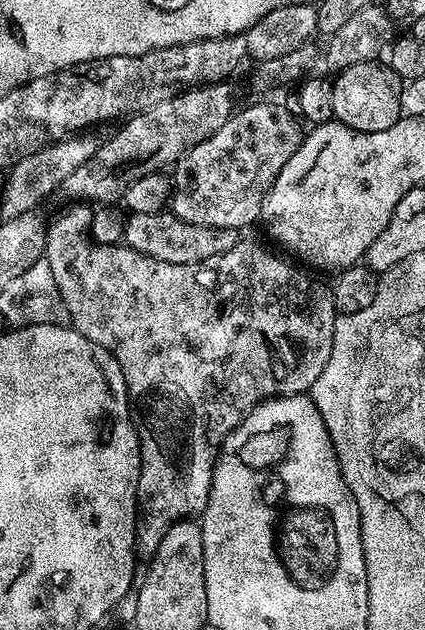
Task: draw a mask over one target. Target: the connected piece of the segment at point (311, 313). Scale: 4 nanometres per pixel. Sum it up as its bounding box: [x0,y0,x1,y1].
[45,202,337,558]

